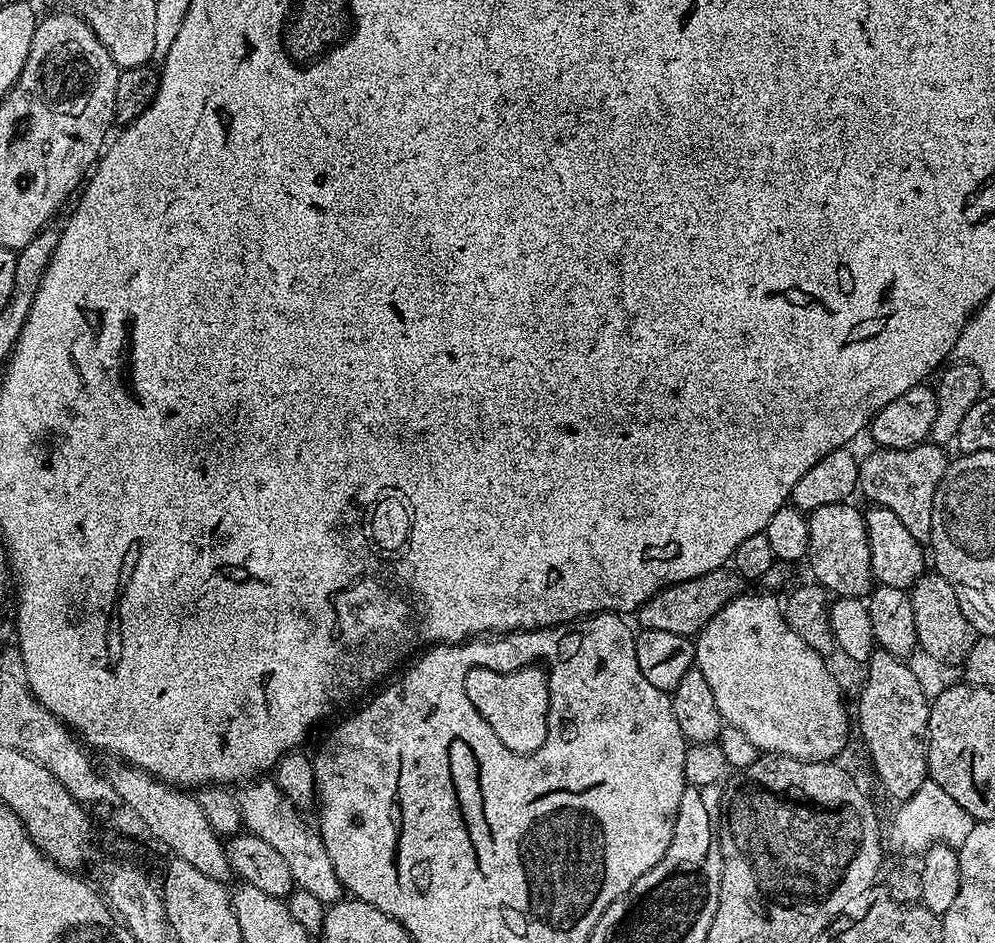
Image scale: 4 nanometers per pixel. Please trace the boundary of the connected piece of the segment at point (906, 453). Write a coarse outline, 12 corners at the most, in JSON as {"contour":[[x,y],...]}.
{"contour":[[941,445],[859,461],[859,495],[930,541]]}

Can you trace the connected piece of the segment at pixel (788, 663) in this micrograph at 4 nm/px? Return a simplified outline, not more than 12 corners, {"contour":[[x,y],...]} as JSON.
{"contour":[[775,595],[695,637],[720,717],[761,753],[831,761],[840,684]]}

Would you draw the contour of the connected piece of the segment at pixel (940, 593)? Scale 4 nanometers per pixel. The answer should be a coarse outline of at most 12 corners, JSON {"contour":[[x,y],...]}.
{"contour":[[939,574],[912,585],[919,651],[963,665],[978,634]]}

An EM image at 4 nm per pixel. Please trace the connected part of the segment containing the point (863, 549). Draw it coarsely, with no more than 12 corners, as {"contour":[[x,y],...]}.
{"contour":[[855,503],[808,517],[806,564],[833,597],[874,587],[864,512]]}

